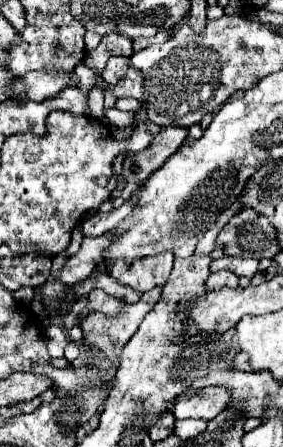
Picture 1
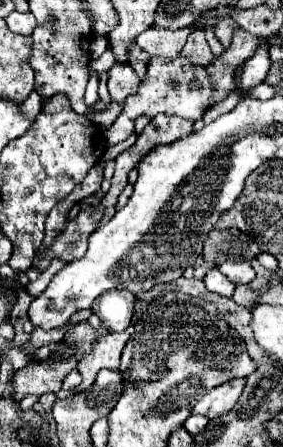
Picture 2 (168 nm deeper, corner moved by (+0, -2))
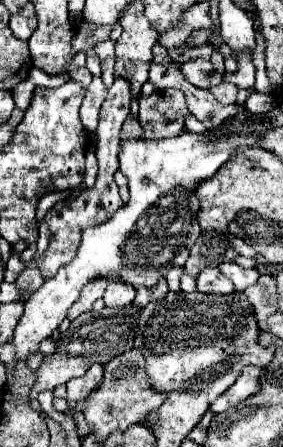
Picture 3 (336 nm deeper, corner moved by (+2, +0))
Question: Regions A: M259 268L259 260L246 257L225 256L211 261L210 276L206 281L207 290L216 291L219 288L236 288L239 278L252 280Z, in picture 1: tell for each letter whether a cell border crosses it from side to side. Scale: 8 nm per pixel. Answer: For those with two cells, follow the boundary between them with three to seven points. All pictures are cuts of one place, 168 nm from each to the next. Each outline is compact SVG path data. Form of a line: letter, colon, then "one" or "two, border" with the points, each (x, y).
A: two, border (211, 272), (221, 269), (230, 270), (238, 278)

